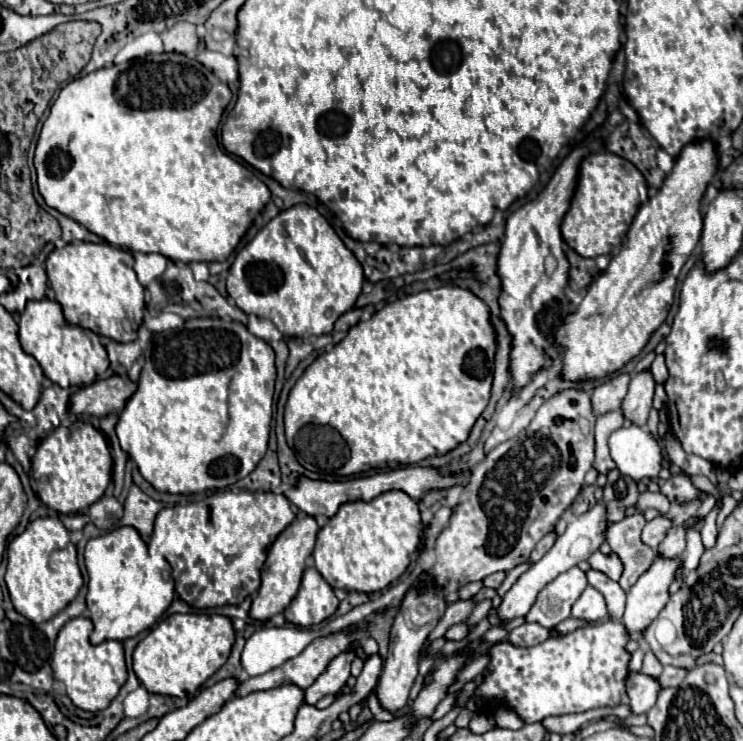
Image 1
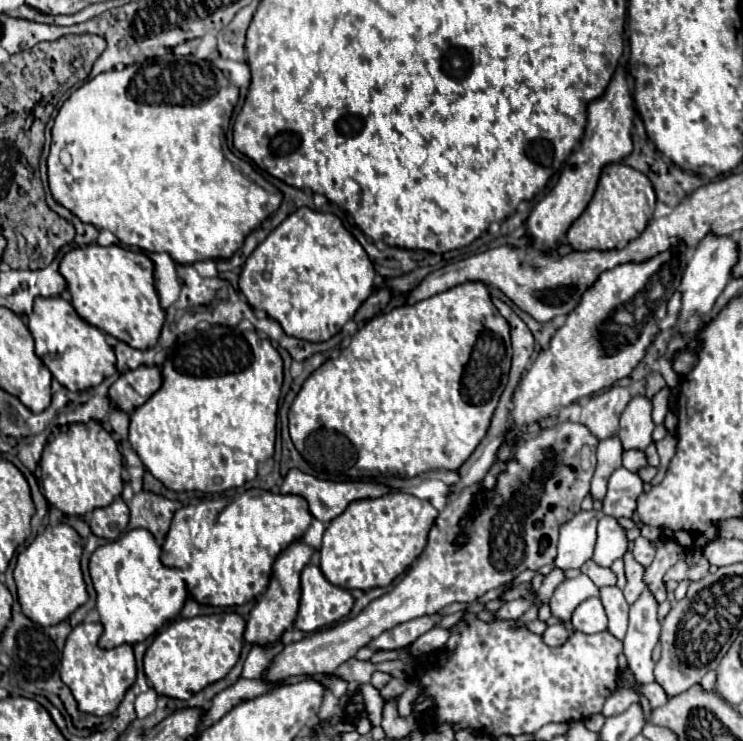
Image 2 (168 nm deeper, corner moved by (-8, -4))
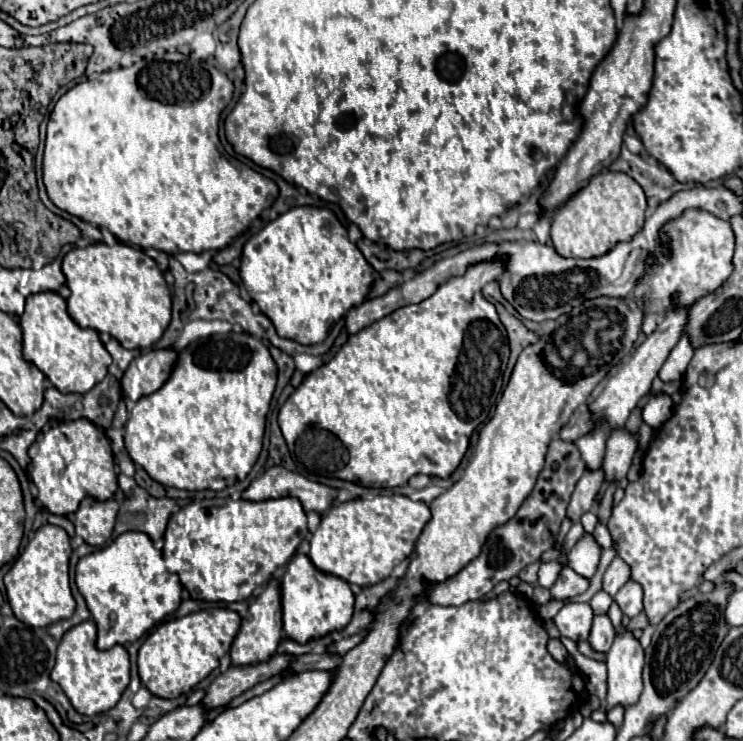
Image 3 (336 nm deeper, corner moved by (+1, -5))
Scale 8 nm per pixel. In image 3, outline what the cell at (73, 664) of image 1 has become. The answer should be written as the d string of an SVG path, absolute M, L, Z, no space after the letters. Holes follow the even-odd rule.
M86 620L70 628L56 650L56 666L50 678L60 684L64 694L76 712L94 716L116 706L124 688L130 684L130 662L124 646L114 646L110 650L96 650L96 624Z

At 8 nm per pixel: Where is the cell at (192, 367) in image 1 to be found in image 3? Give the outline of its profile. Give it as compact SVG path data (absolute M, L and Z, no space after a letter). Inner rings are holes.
M228 332L228 334L216 334L210 340L196 340L192 342L188 348L178 352L178 360L174 362L172 374L170 378L164 382L164 386L160 390L156 390L150 396L140 398L134 408L130 410L128 422L126 422L126 432L124 432L124 442L126 442L126 450L130 454L130 458L140 464L148 476L164 486L172 486L172 488L180 488L180 490L222 490L226 488L226 480L244 480L248 476L248 472L252 470L252 466L258 460L258 454L262 450L262 438L264 438L264 426L266 426L266 414L270 408L270 400L276 388L276 364L268 352L268 348L262 344L262 340L254 338L248 332Z

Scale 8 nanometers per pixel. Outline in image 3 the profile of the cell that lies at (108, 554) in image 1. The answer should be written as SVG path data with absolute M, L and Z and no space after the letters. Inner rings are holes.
M142 532L120 534L112 544L80 558L76 586L98 626L98 650L138 640L180 606L182 584L176 574L166 572L162 554Z

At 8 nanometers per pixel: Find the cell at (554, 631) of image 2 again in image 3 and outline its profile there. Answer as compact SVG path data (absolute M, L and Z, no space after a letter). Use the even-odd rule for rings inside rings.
M550 638L550 640L548 640L548 652L550 652L556 660L560 660L560 662L568 656L568 650L566 650L564 644L562 644L560 640L556 640L556 638Z

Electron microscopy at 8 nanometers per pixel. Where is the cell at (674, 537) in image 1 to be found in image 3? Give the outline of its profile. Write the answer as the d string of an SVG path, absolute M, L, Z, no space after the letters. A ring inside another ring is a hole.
M630 580L630 582L626 582L626 584L620 588L620 592L616 594L616 602L620 604L620 608L622 608L622 612L624 612L626 616L634 618L634 616L644 608L644 606L642 606L642 594L644 594L642 586L640 586L638 582Z

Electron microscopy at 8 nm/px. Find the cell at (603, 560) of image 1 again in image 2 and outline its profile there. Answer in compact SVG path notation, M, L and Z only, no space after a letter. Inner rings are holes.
M587 561L583 567L581 567L581 573L585 573L597 587L605 587L605 585L615 585L617 577L611 569L605 569L605 567L599 567L595 561Z

